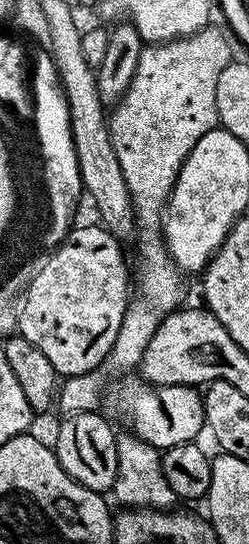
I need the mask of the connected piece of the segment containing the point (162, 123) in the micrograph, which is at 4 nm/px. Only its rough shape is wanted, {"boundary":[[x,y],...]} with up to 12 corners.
{"boundary":[[224,32],[145,47],[110,138],[140,236],[138,294],[99,368],[59,381],[97,411],[185,303],[164,207],[220,123]]}

